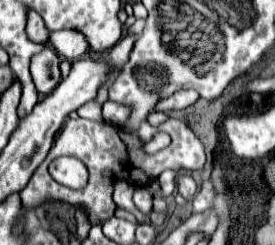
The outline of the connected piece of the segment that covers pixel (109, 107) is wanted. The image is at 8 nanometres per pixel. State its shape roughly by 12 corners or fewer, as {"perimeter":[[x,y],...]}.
{"perimeter":[[107,101],[103,119],[115,127],[123,127],[129,107]]}

